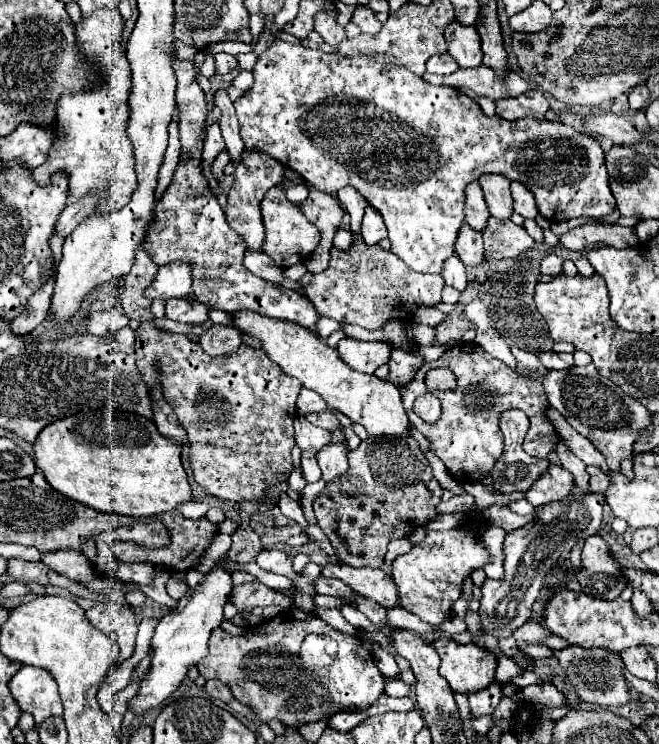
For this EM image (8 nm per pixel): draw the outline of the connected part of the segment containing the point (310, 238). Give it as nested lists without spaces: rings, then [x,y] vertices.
[[[278,184],[278,186],[274,186],[266,192],[266,196],[262,198],[260,208],[262,208],[262,222],[264,222],[264,228],[266,228],[266,246],[262,250],[280,268],[288,268],[292,264],[306,262],[308,256],[320,244],[320,232],[318,232],[318,228],[314,228],[314,224],[310,224],[306,220],[302,210],[286,198],[282,184]]]

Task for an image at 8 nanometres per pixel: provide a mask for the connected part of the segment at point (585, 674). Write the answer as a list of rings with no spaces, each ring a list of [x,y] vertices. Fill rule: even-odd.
[[[568,646],[552,654],[558,658],[564,670],[564,682],[576,692],[580,702],[602,708],[620,708],[630,702],[630,686],[624,678],[620,654],[614,654],[606,648],[578,648],[578,646]]]

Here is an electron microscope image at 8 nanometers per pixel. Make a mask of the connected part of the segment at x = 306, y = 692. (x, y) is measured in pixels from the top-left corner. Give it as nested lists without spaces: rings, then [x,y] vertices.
[[[288,608],[276,618],[248,628],[240,636],[230,636],[216,628],[208,640],[208,656],[202,660],[202,664],[198,664],[198,670],[206,680],[216,678],[222,684],[228,684],[234,698],[250,706],[260,722],[268,724],[276,718],[288,728],[298,728],[308,722],[330,718],[332,714],[348,708],[366,710],[384,690],[384,680],[376,668],[374,656],[362,646],[358,638],[334,632],[334,628],[330,628],[324,620],[300,608]]]

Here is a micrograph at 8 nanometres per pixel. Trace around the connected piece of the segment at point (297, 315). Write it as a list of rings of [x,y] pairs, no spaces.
[[[174,60],[172,62],[176,74],[176,104],[178,104],[178,130],[180,130],[180,164],[174,170],[172,182],[166,188],[152,226],[144,238],[142,248],[150,254],[150,258],[158,264],[170,264],[174,260],[186,260],[192,264],[194,274],[194,296],[196,302],[218,308],[224,312],[236,310],[252,310],[262,316],[290,320],[316,332],[318,312],[310,300],[306,300],[300,292],[288,290],[268,280],[254,276],[250,270],[242,266],[246,244],[242,236],[234,232],[228,222],[222,206],[216,196],[210,192],[208,180],[202,174],[202,146],[206,138],[206,98],[196,80],[196,68],[192,60]]]

